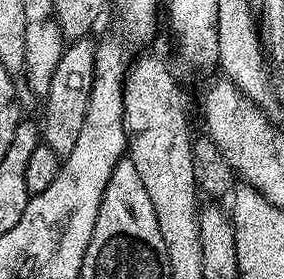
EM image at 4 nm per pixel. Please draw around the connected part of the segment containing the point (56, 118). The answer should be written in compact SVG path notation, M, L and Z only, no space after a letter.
M91 39L70 42L60 55L60 61L49 79L45 96L47 106L43 109L41 120L41 141L61 159L73 151L77 137L81 135L81 123L85 123L85 107L89 107L89 91L95 78L95 47L96 42Z

